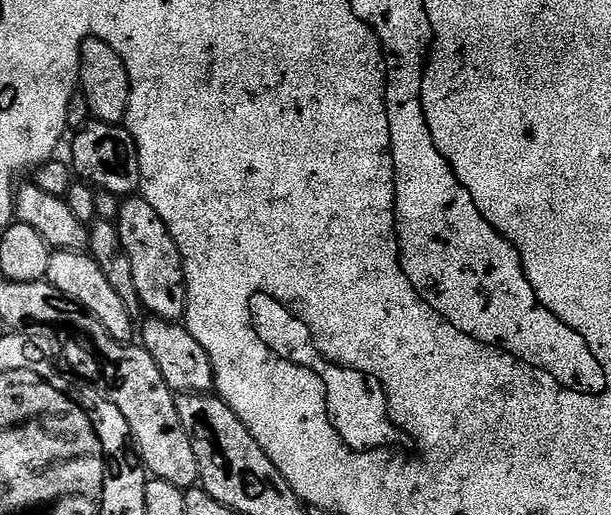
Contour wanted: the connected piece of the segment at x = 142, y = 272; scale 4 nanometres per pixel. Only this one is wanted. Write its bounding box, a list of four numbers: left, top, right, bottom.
[116,194,186,321]

